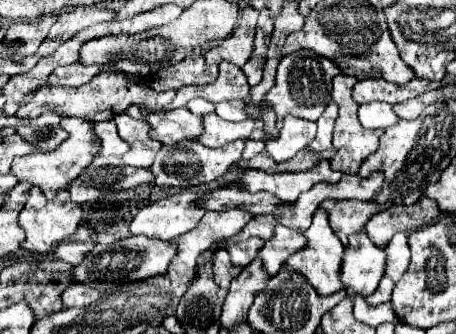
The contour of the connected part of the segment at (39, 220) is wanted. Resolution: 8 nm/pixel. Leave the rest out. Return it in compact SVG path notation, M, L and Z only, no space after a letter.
M34 186L30 190L30 197L26 207L20 213L20 225L26 231L26 241L24 241L24 249L34 251L34 253L48 253L56 243L68 239L70 235L74 235L78 223L82 221L82 207L78 203L70 201L70 193L68 191L60 191L56 195L56 199L48 201L41 190Z

